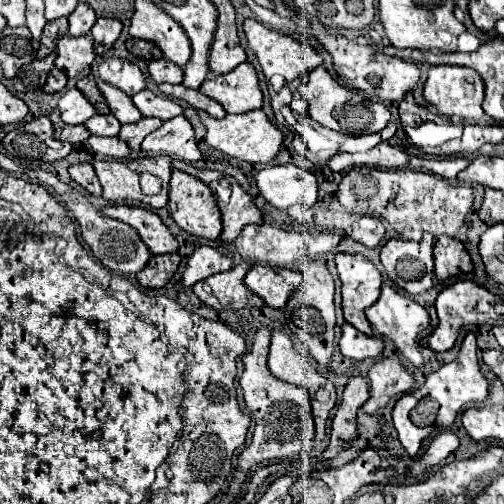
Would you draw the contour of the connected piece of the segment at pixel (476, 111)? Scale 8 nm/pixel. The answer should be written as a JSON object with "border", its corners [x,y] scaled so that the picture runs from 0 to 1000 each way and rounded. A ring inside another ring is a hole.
{"border":[[[853,131],[849,159],[841,167],[841,198],[857,210],[865,210],[869,226],[877,230],[905,230],[917,238],[940,238],[960,242],[964,226],[956,218],[956,194],[960,194],[960,163],[956,155],[925,131]]]}

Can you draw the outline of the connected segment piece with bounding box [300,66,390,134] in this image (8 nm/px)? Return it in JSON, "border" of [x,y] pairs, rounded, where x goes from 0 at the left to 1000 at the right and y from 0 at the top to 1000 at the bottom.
{"border":[[[643,131],[623,135],[611,155],[599,163],[595,171],[595,187],[611,198],[615,206],[615,230],[619,238],[627,238],[631,246],[639,246],[643,254],[667,258],[667,262],[683,262],[683,266],[738,266],[738,262],[754,262],[758,254],[766,254],[766,246],[774,242],[774,222],[758,202],[742,202],[730,198],[726,190],[698,183],[694,175],[671,167]]]}

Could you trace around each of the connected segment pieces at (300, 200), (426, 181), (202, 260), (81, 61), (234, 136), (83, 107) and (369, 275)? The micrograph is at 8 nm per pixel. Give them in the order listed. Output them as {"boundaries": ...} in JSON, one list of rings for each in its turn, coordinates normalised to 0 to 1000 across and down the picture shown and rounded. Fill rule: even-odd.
{"boundaries":[[[[583,325],[532,329],[512,341],[508,365],[520,389],[556,417],[571,417],[583,405],[619,413],[627,405],[627,353]]],[[[710,329],[694,337],[671,373],[671,401],[683,417],[702,425],[742,425],[758,437],[774,440],[778,452],[794,464],[798,476],[837,476],[841,460],[857,468],[893,468],[901,472],[905,460],[917,452],[925,425],[937,413],[937,373],[917,365],[893,365],[889,357],[849,345],[849,341],[821,341],[806,337],[754,337]],[[778,381],[782,381],[782,413],[778,413]]],[[[397,488],[385,496],[385,504],[377,508],[373,516],[373,528],[365,536],[365,548],[361,548],[361,560],[369,571],[381,571],[389,560],[421,548],[421,544],[433,544],[433,540],[448,540],[456,536],[464,524],[452,508],[437,504],[429,492],[417,492],[417,488]]],[[[127,71],[111,91],[111,135],[119,135],[135,155],[159,151],[187,123],[187,79],[183,71]]],[[[393,218],[393,230],[397,230],[401,246],[409,250],[409,282],[421,294],[429,294],[429,298],[437,298],[437,302],[444,302],[460,313],[488,317],[488,321],[532,325],[556,302],[563,266],[532,242],[532,234],[520,218],[496,218],[496,222],[484,222],[484,226],[452,226],[440,238],[421,234],[405,218]]],[[[139,175],[127,183],[115,218],[131,246],[167,246],[190,226],[190,214],[171,198],[171,190],[155,175]]],[[[667,504],[667,528],[679,560],[679,611],[687,639],[706,647],[718,663],[742,667],[722,615],[754,587],[754,540],[710,504]]]]}

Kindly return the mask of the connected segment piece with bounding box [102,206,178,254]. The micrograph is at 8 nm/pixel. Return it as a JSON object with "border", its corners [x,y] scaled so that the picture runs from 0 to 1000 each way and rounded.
{"border":[[[210,409],[202,413],[206,429],[242,437],[274,456],[286,484],[298,492],[302,504],[341,504],[353,500],[353,480],[345,476],[333,448],[317,437],[317,429],[290,413],[266,409]]]}

